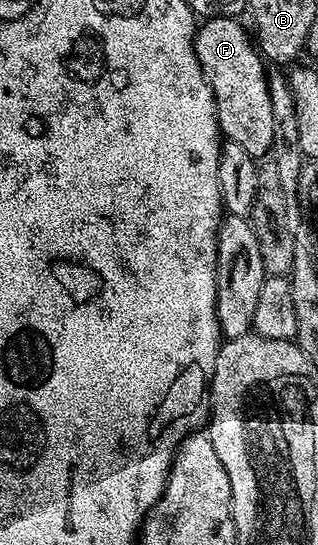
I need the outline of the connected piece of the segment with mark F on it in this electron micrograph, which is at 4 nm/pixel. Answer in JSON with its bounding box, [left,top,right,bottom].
[194,16,273,158]

